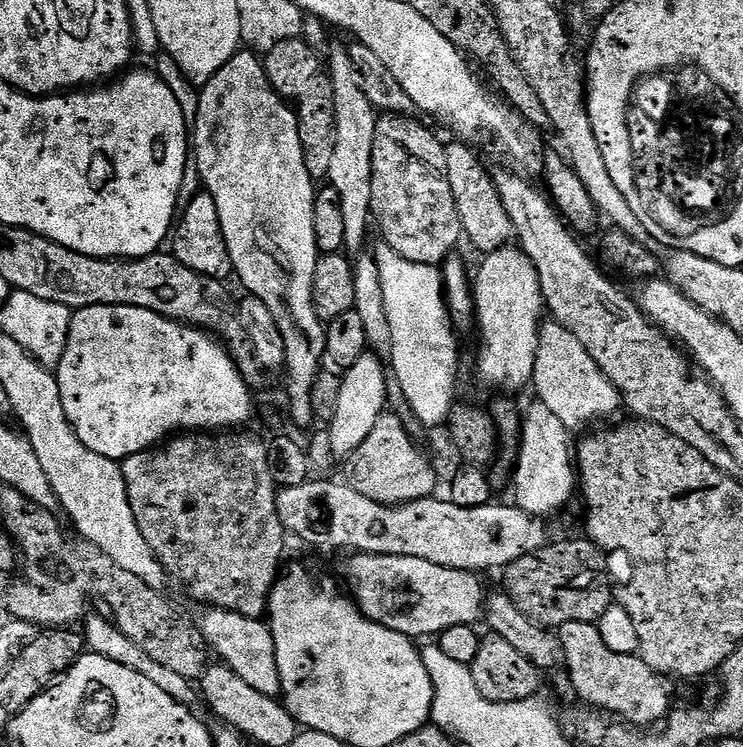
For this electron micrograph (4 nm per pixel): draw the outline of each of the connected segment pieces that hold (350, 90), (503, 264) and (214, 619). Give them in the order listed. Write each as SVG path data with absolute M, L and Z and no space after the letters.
M333 43L326 52L326 71L332 82L334 94L334 118L336 119L336 141L334 154L327 157L327 183L338 190L342 201L342 227L346 230L344 252L360 254L365 251L364 242L370 232L372 207L370 206L370 182L372 181L372 155L374 154L374 130L378 113L375 106L366 98L366 90L360 81L358 70L350 58L345 45Z
M505 246L487 253L483 260L473 279L474 322L482 338L478 372L488 384L506 390L520 390L532 381L545 307L537 268L516 246Z
M209 607L205 612L208 613L198 620L198 627L209 649L215 655L217 652L220 655L217 657L230 670L234 670L242 682L247 682L251 688L258 690L258 694L279 697L282 677L278 675L278 654L274 654L274 638L267 623L263 619L246 618L221 608Z

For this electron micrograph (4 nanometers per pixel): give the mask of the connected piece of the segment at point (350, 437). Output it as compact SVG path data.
M365 354L358 358L358 362L354 362L354 366L343 369L340 376L342 390L338 394L338 410L334 414L334 422L326 428L328 444L336 456L347 458L354 450L362 448L366 438L370 438L370 430L374 430L380 417L385 415L384 403L389 403L390 400L388 395L390 376L385 363L383 366L380 360L379 355Z

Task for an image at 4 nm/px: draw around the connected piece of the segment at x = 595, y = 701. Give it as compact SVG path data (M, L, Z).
M566 622L558 629L558 635L564 651L563 667L568 668L568 680L580 699L577 701L611 712L632 727L650 728L667 717L670 703L665 677L646 666L639 654L631 656L610 650L610 646L602 642L599 627L590 622Z

